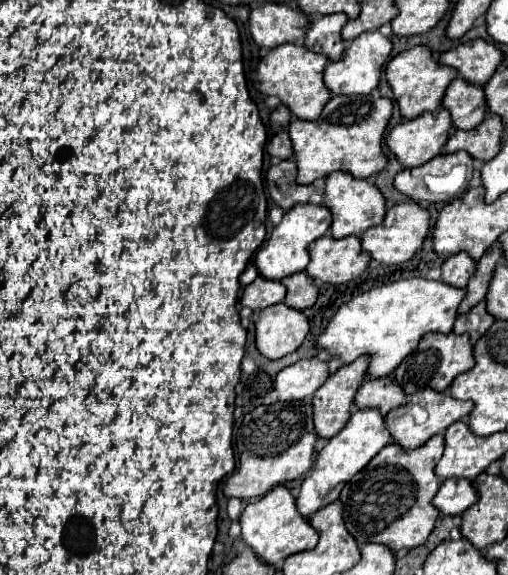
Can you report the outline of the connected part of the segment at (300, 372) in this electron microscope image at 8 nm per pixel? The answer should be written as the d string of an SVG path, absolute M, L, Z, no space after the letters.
M304 359L282 369L274 381L278 401L302 401L310 399L316 389L328 379L328 363L318 359Z

